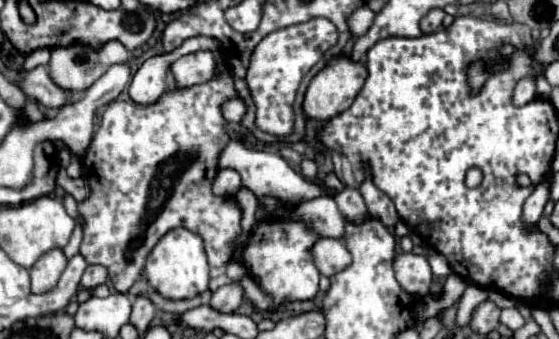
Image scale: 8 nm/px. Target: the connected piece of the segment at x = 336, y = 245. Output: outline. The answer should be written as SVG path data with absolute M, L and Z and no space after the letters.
M323 237L315 243L313 257L317 269L327 277L343 271L351 263L351 255L345 243L341 239L331 239L331 237Z

